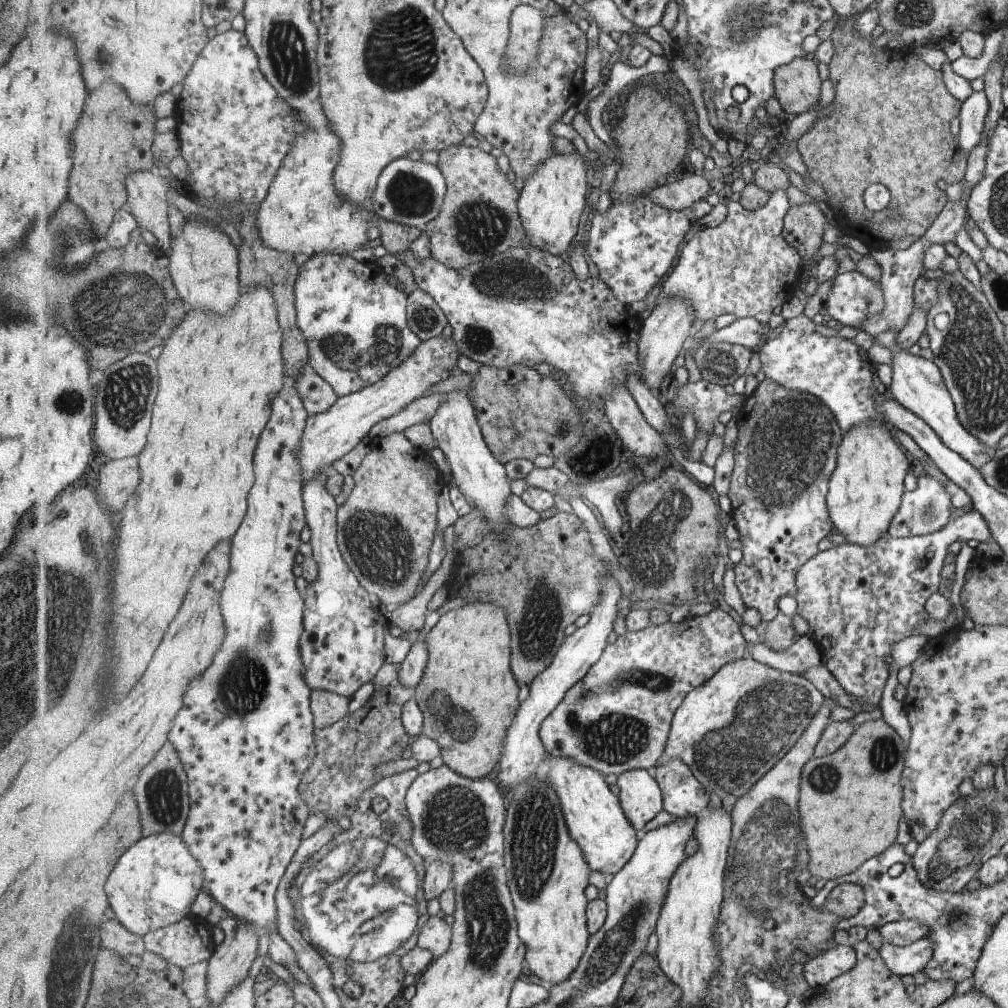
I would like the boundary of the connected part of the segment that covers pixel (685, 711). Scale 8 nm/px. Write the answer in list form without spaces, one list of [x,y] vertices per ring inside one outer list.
[[[746,655],[688,693],[673,719],[669,742],[658,765],[681,758],[720,798],[726,794],[744,797],[793,750],[825,699],[805,677],[766,666]]]

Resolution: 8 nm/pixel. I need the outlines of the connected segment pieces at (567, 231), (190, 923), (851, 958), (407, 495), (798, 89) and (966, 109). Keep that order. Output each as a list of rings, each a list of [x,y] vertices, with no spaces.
[[[578,153],[553,154],[525,181],[519,212],[531,245],[555,256],[567,253],[580,236],[579,222],[587,204],[587,160]]]
[[[193,915],[149,932],[144,936],[144,942],[148,951],[159,954],[168,963],[176,964],[182,969],[211,957],[209,946],[203,944],[203,938],[199,938],[199,934],[195,936]]]
[[[836,945],[827,952],[811,958],[804,965],[804,978],[808,986],[821,990],[835,978],[853,970],[858,956],[853,945]]]
[[[397,433],[375,442],[353,479],[354,489],[338,510],[338,543],[341,552],[360,583],[369,592],[373,592],[380,602],[402,607],[422,590],[417,587],[418,584],[426,585],[421,577],[429,566],[429,552],[437,534],[443,475],[428,455],[418,450],[405,433]]]
[[[812,56],[795,58],[775,72],[775,94],[784,114],[791,118],[815,110],[821,98],[821,74]]]
[[[983,90],[972,91],[961,102],[957,137],[961,150],[969,153],[979,144],[983,132],[983,120],[988,108],[988,97]]]

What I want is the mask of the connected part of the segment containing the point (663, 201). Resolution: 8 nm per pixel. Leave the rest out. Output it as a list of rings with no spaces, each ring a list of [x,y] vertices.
[[[691,173],[681,180],[655,188],[648,196],[653,202],[665,208],[681,211],[707,198],[713,190],[713,185],[706,175],[699,176]]]

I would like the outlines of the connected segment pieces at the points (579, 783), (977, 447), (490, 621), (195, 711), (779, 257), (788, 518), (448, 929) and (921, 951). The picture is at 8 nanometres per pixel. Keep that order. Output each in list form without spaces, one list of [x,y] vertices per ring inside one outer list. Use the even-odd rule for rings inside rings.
[[[553,757],[547,780],[557,792],[569,832],[583,848],[592,870],[600,871],[609,878],[620,873],[631,862],[640,840],[619,796],[611,792],[604,774],[572,757]]]
[[[881,332],[878,336],[880,346],[887,348],[891,352],[892,377],[891,384],[886,392],[895,400],[911,410],[915,416],[919,416],[939,437],[939,440],[949,450],[958,454],[963,460],[966,460],[973,468],[981,468],[985,466],[992,457],[992,451],[983,446],[973,434],[969,434],[960,420],[956,416],[955,403],[952,401],[951,395],[945,386],[943,375],[940,373],[939,367],[932,360],[927,360],[919,356],[909,354],[897,346],[895,342],[895,334],[893,332]]]
[[[473,602],[444,614],[425,638],[429,648],[429,664],[416,696],[425,716],[423,735],[433,738],[441,746],[443,764],[477,780],[495,775],[507,730],[519,710],[519,684],[512,669],[513,634],[503,606],[495,602]]]
[[[289,382],[283,387],[279,396],[272,402],[272,417],[269,419],[269,426],[265,428],[261,435],[259,444],[256,448],[254,457],[254,471],[256,474],[256,485],[252,488],[252,492],[248,498],[249,512],[246,514],[243,524],[237,531],[237,534],[232,538],[232,569],[229,571],[229,582],[227,580],[224,584],[224,592],[221,599],[221,610],[224,614],[225,624],[227,626],[227,636],[225,637],[224,645],[215,654],[212,664],[203,674],[193,678],[193,682],[189,682],[189,686],[185,690],[184,705],[180,712],[177,713],[173,728],[169,733],[169,741],[176,746],[177,752],[180,754],[180,759],[183,761],[185,770],[188,774],[189,788],[190,788],[190,802],[191,809],[188,816],[188,824],[185,825],[185,830],[181,834],[185,844],[189,846],[189,850],[193,852],[193,856],[201,862],[203,870],[205,870],[205,891],[213,900],[217,900],[229,914],[235,918],[241,918],[249,924],[255,924],[261,928],[262,933],[270,931],[269,953],[270,960],[283,966],[297,966],[297,952],[295,948],[283,938],[282,934],[275,929],[275,920],[278,920],[278,906],[276,904],[276,894],[280,888],[280,882],[283,880],[285,873],[289,868],[289,864],[296,856],[297,850],[300,849],[300,838],[303,838],[305,832],[305,824],[309,820],[311,810],[309,805],[301,796],[300,786],[304,780],[304,774],[309,770],[317,756],[316,747],[316,726],[314,714],[311,707],[312,688],[305,680],[305,662],[301,656],[301,637],[304,633],[304,612],[306,609],[305,595],[297,590],[295,584],[295,574],[293,574],[293,566],[295,566],[295,556],[297,556],[299,546],[301,546],[301,532],[308,526],[307,514],[304,504],[304,486],[305,478],[303,478],[303,468],[299,462],[299,452],[301,452],[301,442],[303,442],[303,433],[307,426],[310,414],[301,400],[300,394],[294,383]]]
[[[777,190],[765,206],[754,211],[745,208],[740,201],[731,200],[728,207],[729,214],[723,224],[716,227],[697,226],[694,229],[681,251],[677,265],[660,288],[657,305],[665,298],[687,300],[695,312],[696,326],[723,314],[733,314],[737,319],[756,318],[765,328],[770,328],[769,318],[773,316],[775,308],[791,301],[803,282],[801,254],[784,237],[785,217],[791,208],[789,196],[785,190]]]
[[[765,378],[753,392],[753,394],[746,399],[743,405],[741,414],[736,417],[738,427],[738,440],[735,444],[735,458],[736,465],[732,476],[732,482],[729,490],[729,498],[732,501],[732,517],[736,521],[736,530],[739,532],[739,539],[742,541],[742,559],[734,565],[736,572],[736,584],[741,591],[743,600],[747,604],[748,608],[755,608],[760,613],[761,619],[765,622],[771,622],[779,616],[779,600],[783,596],[796,597],[797,592],[797,573],[801,570],[801,567],[816,557],[819,551],[819,542],[829,536],[829,534],[835,533],[835,524],[829,514],[828,508],[828,494],[830,487],[830,480],[832,474],[836,470],[838,463],[838,454],[840,450],[840,444],[843,441],[845,432],[839,426],[837,416],[833,414],[833,410],[821,400],[817,398],[815,394],[811,392],[801,392],[801,390],[789,390],[785,386],[779,386],[777,382],[773,382],[771,378]]]
[[[431,916],[418,935],[418,946],[429,950],[434,958],[443,956],[450,948],[454,930],[441,916]]]
[[[924,936],[905,946],[895,946],[883,941],[879,950],[881,952],[881,960],[897,976],[915,974],[915,972],[922,970],[923,966],[933,956],[933,948],[931,948],[931,938],[929,936]]]

